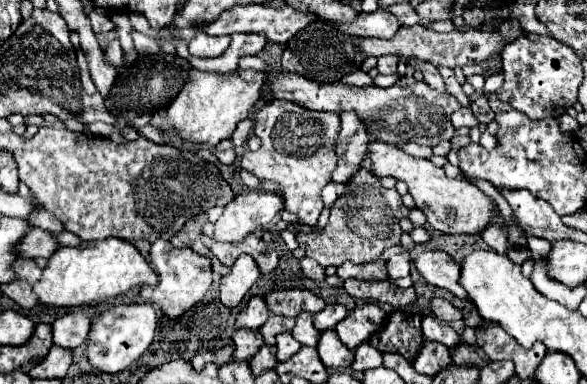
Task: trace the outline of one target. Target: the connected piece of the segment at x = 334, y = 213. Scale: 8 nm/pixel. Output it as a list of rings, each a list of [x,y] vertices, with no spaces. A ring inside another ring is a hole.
[[[360,168],[350,184],[346,186],[344,194],[334,202],[330,210],[330,220],[322,228],[322,232],[312,234],[298,234],[298,244],[306,250],[306,256],[314,258],[320,266],[340,266],[346,260],[352,260],[356,264],[360,262],[374,262],[380,258],[384,248],[390,248],[400,242],[400,218],[408,216],[408,208],[402,204],[400,194],[396,188],[382,188],[378,178],[368,172],[366,168]]]

